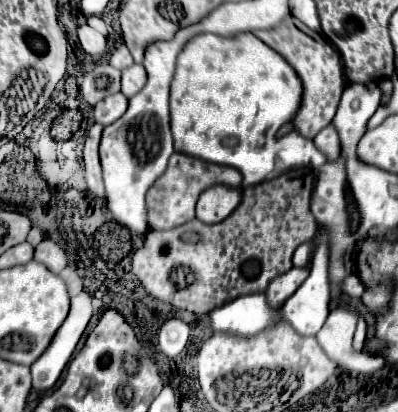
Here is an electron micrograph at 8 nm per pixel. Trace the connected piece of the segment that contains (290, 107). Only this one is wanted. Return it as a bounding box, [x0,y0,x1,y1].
[171,34,319,186]

